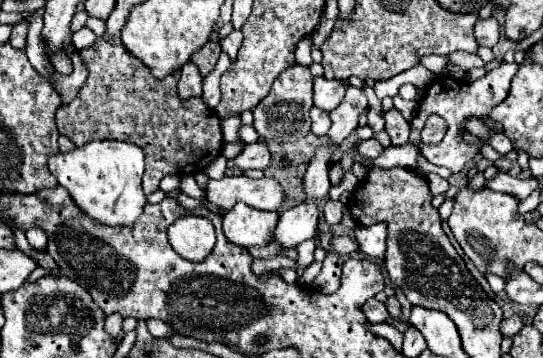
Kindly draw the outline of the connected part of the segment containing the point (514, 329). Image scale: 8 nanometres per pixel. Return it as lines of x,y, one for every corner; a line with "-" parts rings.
514,315
514,317
510,317
510,319
504,319
500,329
502,329
502,333
504,333
504,335
512,337
512,335
516,335
516,333
522,329
522,325
524,325
524,323
522,323
522,319
520,319
518,315

